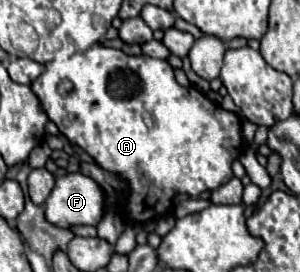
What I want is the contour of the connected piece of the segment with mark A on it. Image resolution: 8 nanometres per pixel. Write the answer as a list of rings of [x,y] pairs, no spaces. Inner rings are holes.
[[[94,44],[90,50],[68,60],[50,60],[32,88],[36,90],[36,96],[40,98],[48,118],[60,128],[62,136],[86,150],[100,168],[128,182],[132,190],[124,204],[128,222],[144,224],[158,220],[170,212],[176,194],[198,198],[204,192],[212,192],[220,184],[226,184],[230,178],[234,178],[232,162],[244,148],[242,118],[236,112],[216,106],[194,86],[180,86],[174,80],[172,66],[166,60],[126,56],[122,50]],[[66,78],[74,84],[74,88],[70,94],[60,96],[56,94],[56,86]]]

